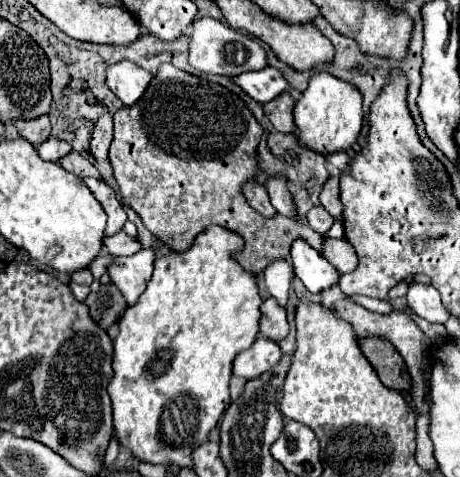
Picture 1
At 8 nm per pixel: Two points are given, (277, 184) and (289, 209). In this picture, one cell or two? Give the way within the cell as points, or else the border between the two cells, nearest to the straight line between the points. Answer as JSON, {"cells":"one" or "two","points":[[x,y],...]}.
{"cells":"one","points":[[279,198]]}

